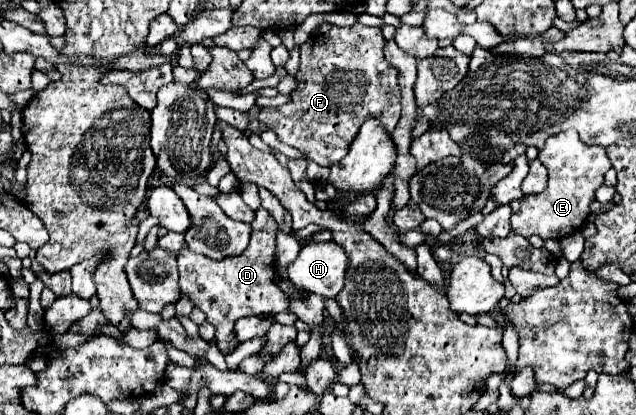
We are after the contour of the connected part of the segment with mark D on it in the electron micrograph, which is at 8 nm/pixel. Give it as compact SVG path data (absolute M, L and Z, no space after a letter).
M260 207L250 227L252 227L252 237L242 255L230 255L226 259L216 261L206 255L192 253L188 247L176 253L180 271L180 289L184 295L190 297L194 307L206 313L206 321L216 327L216 345L222 353L228 353L238 345L234 337L234 323L240 317L290 311L290 299L276 285L276 271L274 271L278 225L272 219L272 215Z

